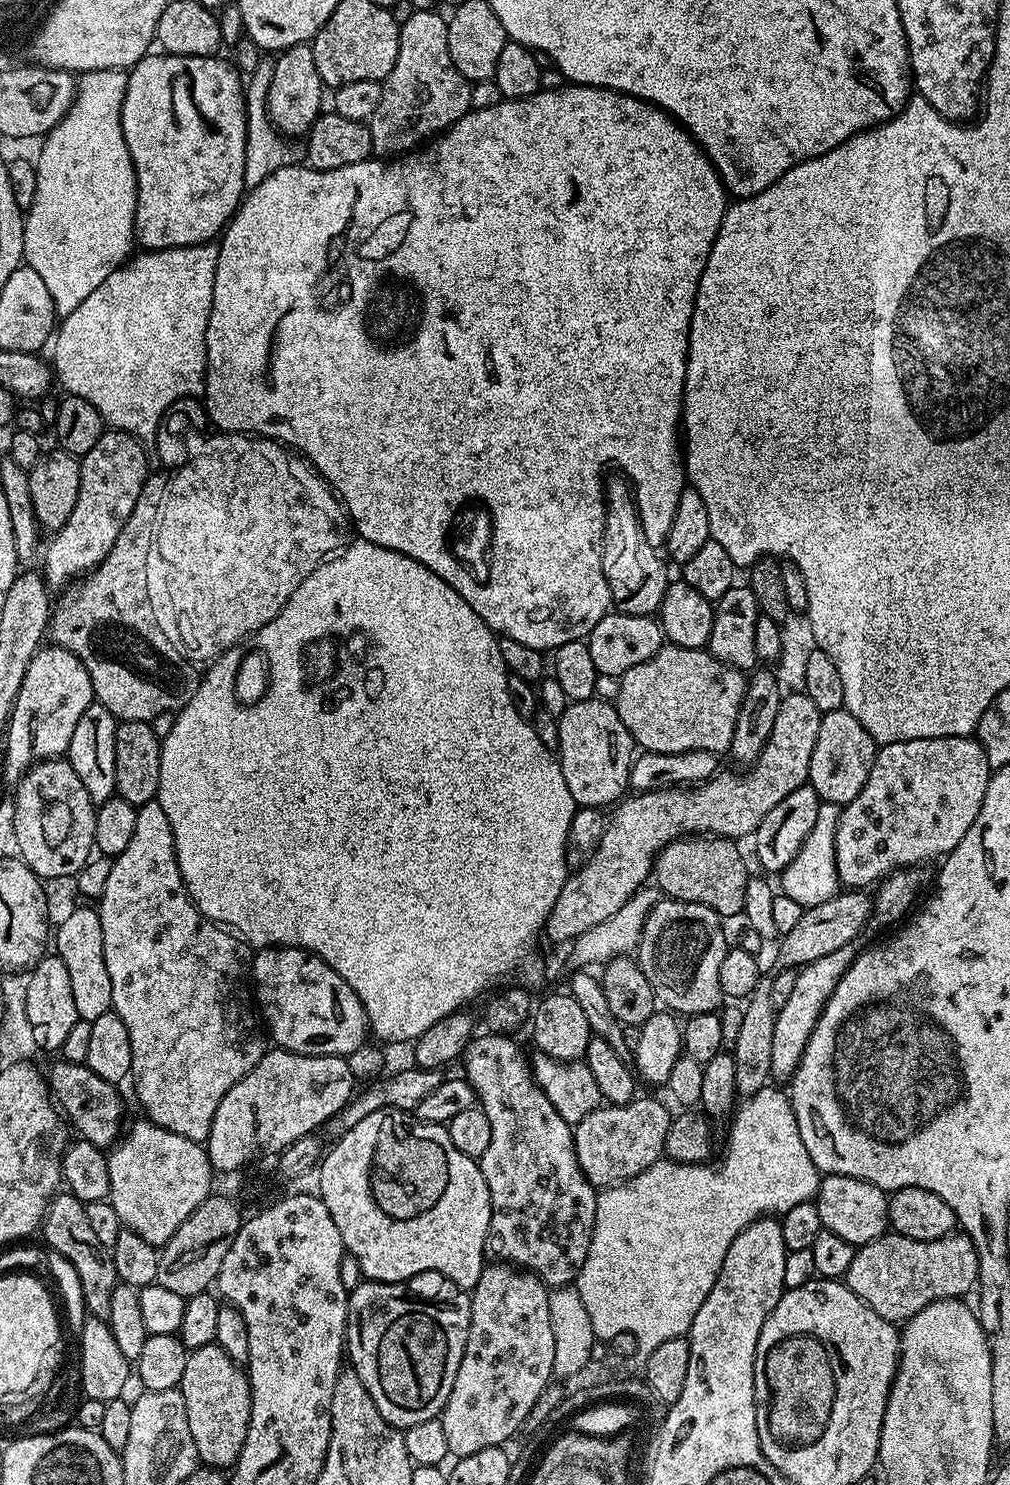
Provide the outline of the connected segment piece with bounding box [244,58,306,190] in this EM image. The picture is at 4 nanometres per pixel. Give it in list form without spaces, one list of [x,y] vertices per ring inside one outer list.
[[[262,58],[257,69],[247,77],[244,105],[246,106],[246,166],[244,167],[245,189],[258,186],[258,182],[266,182],[274,170],[282,170],[289,164],[300,164],[305,159],[306,148],[303,143],[293,142],[283,132],[272,125],[268,113],[268,91],[271,78],[274,76],[274,63],[271,59]]]

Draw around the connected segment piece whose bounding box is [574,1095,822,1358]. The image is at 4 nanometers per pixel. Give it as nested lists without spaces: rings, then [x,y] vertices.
[[[764,1096],[759,1097],[760,1109],[756,1112],[756,1128],[744,1128],[744,1120],[739,1114],[733,1115],[730,1120],[730,1125],[732,1124],[732,1133],[728,1136],[728,1149],[724,1152],[724,1165],[715,1172],[712,1168],[704,1168],[708,1166],[701,1166],[700,1164],[677,1164],[675,1160],[670,1160],[667,1158],[661,1158],[656,1161],[656,1163],[651,1164],[649,1168],[644,1168],[636,1176],[631,1176],[629,1180],[624,1181],[623,1184],[611,1185],[599,1193],[596,1197],[596,1221],[594,1222],[594,1230],[592,1231],[592,1241],[590,1242],[590,1250],[586,1254],[586,1262],[582,1266],[582,1270],[574,1281],[574,1286],[578,1290],[578,1294],[582,1298],[582,1306],[586,1306],[586,1314],[590,1314],[590,1326],[594,1326],[594,1334],[596,1335],[597,1341],[600,1342],[611,1342],[614,1338],[614,1334],[619,1332],[629,1332],[634,1334],[636,1339],[636,1350],[641,1357],[647,1358],[652,1351],[655,1350],[657,1346],[662,1346],[662,1342],[667,1342],[669,1338],[678,1338],[679,1336],[687,1337],[690,1326],[694,1322],[694,1314],[698,1314],[698,1306],[702,1306],[702,1302],[706,1302],[706,1294],[710,1294],[710,1290],[714,1290],[714,1282],[718,1278],[718,1274],[722,1270],[722,1262],[726,1258],[726,1250],[730,1250],[730,1242],[734,1242],[734,1238],[738,1238],[740,1231],[746,1226],[750,1226],[761,1218],[772,1218],[777,1214],[783,1214],[786,1210],[791,1210],[793,1206],[798,1206],[799,1204],[809,1203],[815,1197],[816,1192],[820,1188],[820,1182],[822,1179],[822,1173],[820,1169],[814,1166],[814,1162],[810,1158],[810,1154],[806,1150],[806,1142],[802,1142],[802,1134],[798,1134],[798,1122],[794,1118],[794,1110],[792,1109],[791,1099],[784,1098],[784,1100],[779,1100],[776,1096]]]

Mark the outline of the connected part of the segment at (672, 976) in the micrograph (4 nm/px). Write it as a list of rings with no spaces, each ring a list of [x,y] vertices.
[[[661,898],[650,910],[634,953],[657,1001],[673,1013],[716,1012],[722,1004],[718,970],[730,941],[720,929],[722,917],[694,902]]]

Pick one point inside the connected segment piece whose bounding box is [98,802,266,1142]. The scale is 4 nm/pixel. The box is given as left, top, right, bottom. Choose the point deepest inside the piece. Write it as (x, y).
(177, 981)

